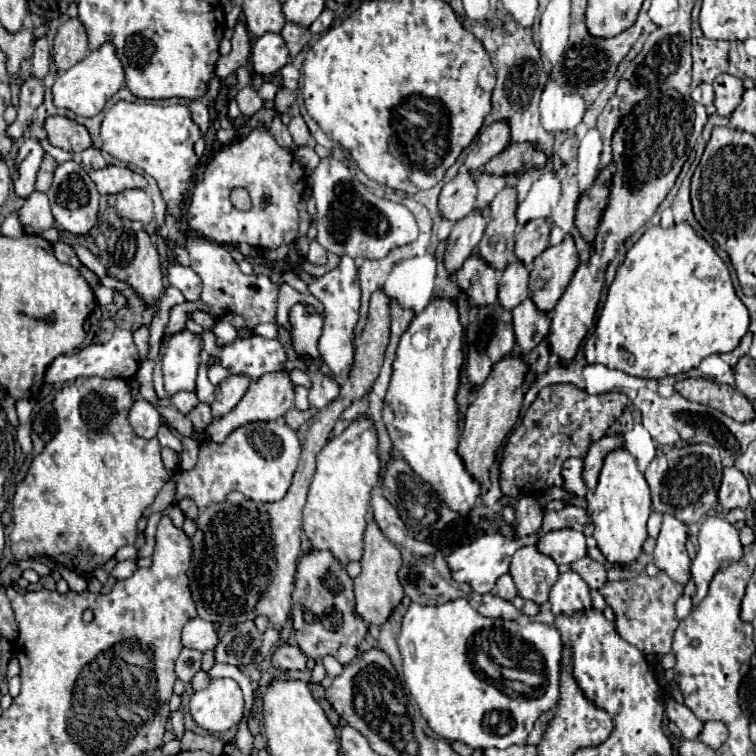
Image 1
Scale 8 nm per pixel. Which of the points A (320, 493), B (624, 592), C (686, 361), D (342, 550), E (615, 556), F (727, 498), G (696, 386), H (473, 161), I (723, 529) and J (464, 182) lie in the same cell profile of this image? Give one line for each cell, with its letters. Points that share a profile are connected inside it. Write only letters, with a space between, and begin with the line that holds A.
A D
B
C
E
F
G
H
I
J

